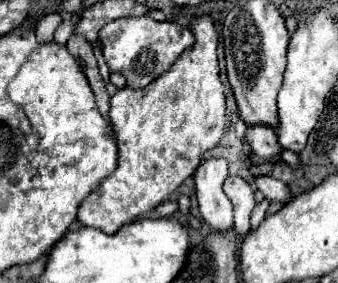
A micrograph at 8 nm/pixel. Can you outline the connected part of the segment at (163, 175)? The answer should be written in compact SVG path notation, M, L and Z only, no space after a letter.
M209 16L197 18L191 24L191 30L195 32L195 44L181 54L169 72L153 80L149 88L131 90L125 86L111 98L109 120L119 144L119 164L113 176L109 176L109 180L105 180L105 184L101 184L85 204L81 204L77 212L77 222L81 226L99 228L109 236L119 232L123 226L163 204L181 186L181 182L193 174L193 168L197 168L203 154L217 146L225 130L225 94L217 66L217 32Z

